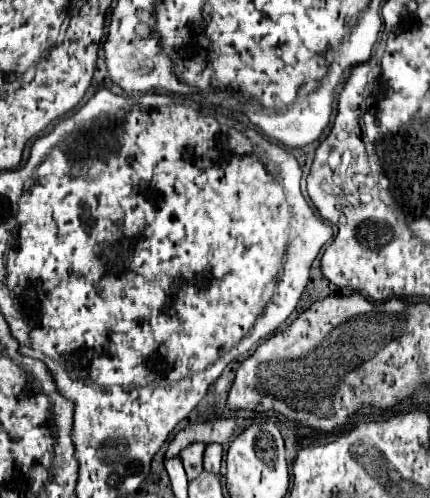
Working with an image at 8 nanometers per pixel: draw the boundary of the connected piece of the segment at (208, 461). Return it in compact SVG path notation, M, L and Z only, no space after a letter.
M208 445L206 453L204 453L204 469L218 473L220 471L220 463L222 463L222 445Z

